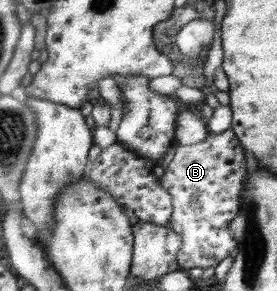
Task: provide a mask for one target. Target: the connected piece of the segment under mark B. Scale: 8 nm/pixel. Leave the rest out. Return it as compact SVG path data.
M228 128L218 135L209 133L204 141L194 145L178 145L176 154L166 170L160 170L164 175L161 186L166 188L174 201L174 213L171 217L171 229L178 232L183 239L183 247L177 255L180 268L189 271L192 268L216 267L230 252L237 247L237 239L231 231L231 222L240 211L240 194L245 189L248 178L243 145L238 137Z

